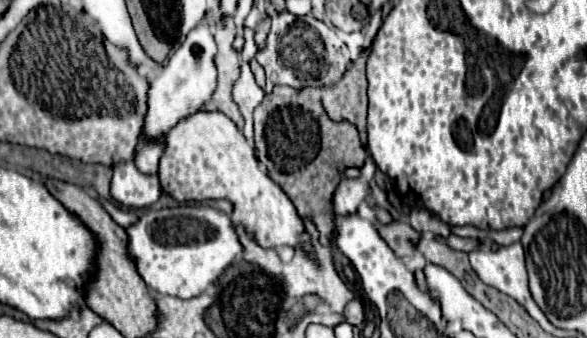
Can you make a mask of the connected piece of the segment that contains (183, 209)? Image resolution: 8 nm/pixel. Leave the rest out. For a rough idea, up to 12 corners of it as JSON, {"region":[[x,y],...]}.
{"region":[[209,206],[141,212],[127,252],[149,290],[193,298],[243,252]]}

